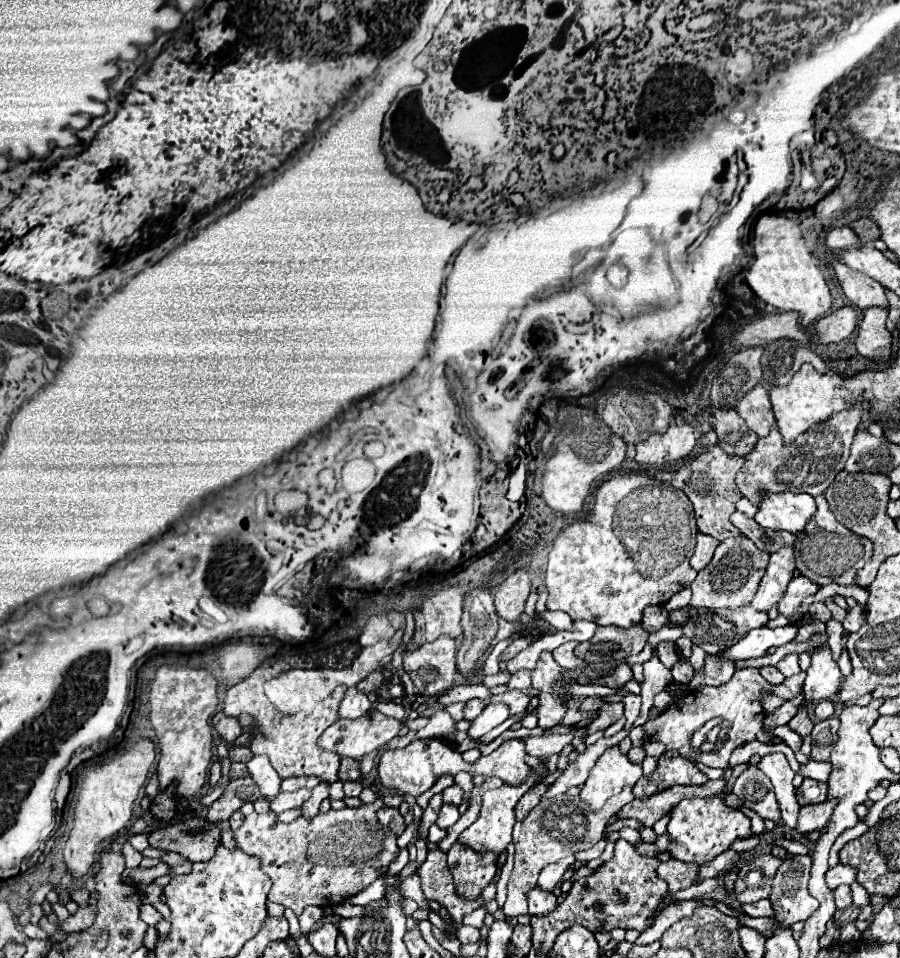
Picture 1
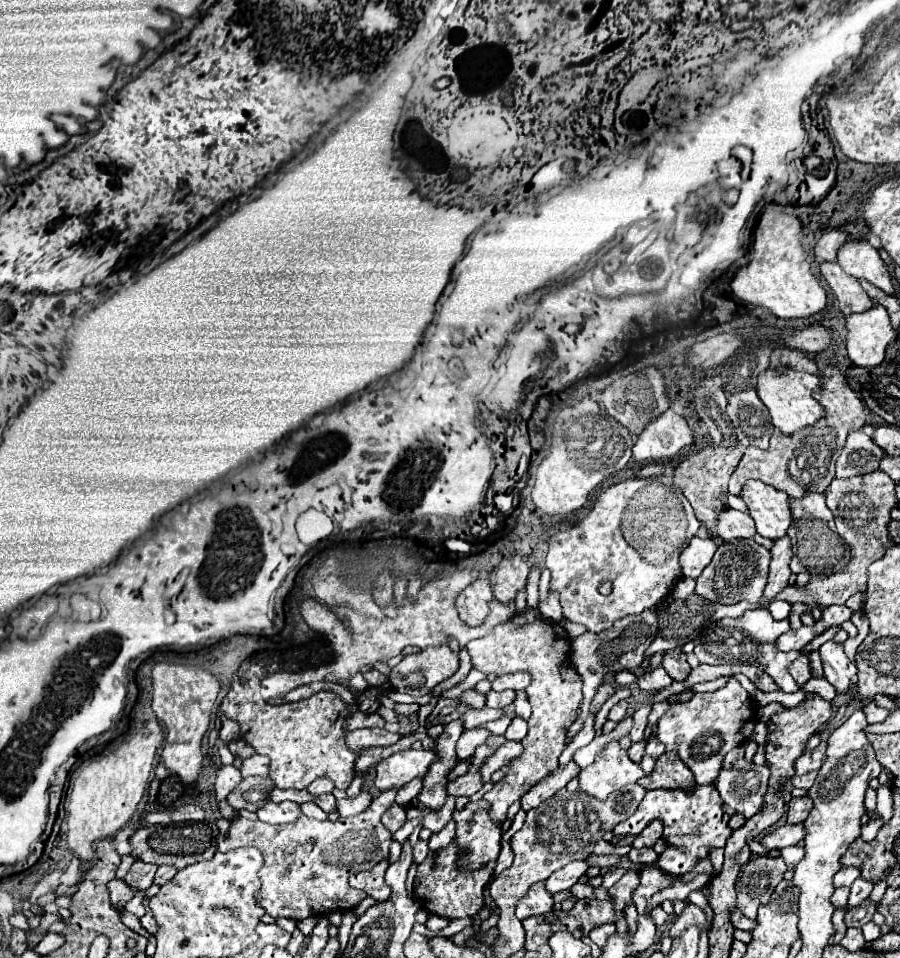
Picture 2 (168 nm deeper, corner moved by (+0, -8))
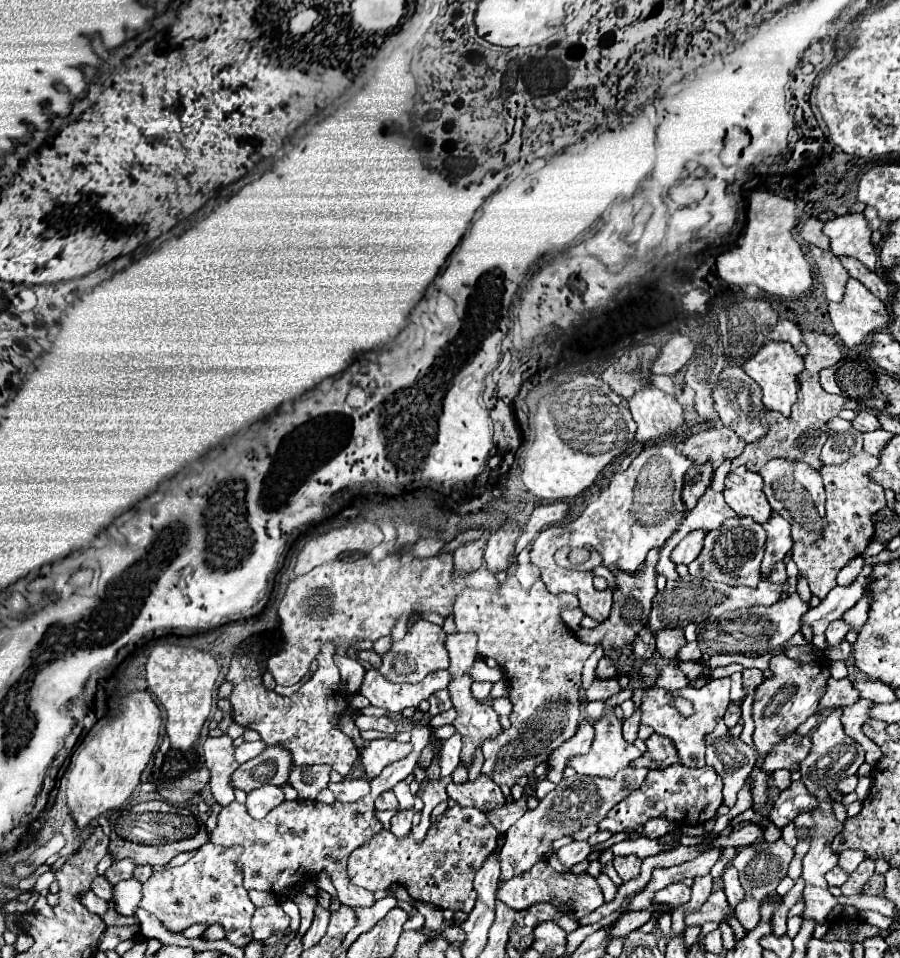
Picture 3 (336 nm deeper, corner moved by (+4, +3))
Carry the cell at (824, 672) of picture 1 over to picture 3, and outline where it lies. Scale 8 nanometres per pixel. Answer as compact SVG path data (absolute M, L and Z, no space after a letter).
M842 619L830 623L828 629L826 629L826 645L828 645L830 649L832 649L832 647L838 647L848 631L850 631L850 627L848 627Z

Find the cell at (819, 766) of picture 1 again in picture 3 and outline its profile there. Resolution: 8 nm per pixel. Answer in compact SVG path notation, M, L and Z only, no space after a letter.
M778 769L778 771L774 771L774 775L772 775L772 779L774 779L774 785L782 791L782 789L786 789L790 783L792 783L792 777L790 777L792 773L788 771L788 769Z

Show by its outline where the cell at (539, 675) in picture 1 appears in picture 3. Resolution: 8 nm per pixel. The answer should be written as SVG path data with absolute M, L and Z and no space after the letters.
M508 575L506 583L500 583L498 593L464 589L454 603L458 631L476 633L478 655L494 657L506 671L506 679L512 687L512 727L482 745L486 759L482 775L488 775L496 785L514 787L520 777L532 773L536 765L544 763L548 755L578 729L582 667L596 647L580 643L560 619L562 607L576 605L578 599L564 593L552 595L542 581L536 581L534 587L526 591L514 575Z

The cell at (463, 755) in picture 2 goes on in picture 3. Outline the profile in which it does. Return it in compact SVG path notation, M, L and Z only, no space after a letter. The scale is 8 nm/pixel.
M454 733L450 739L444 741L442 745L442 757L440 757L440 769L442 769L442 777L452 775L452 771L458 767L460 763L460 751L462 751L462 737L458 737L458 733Z

